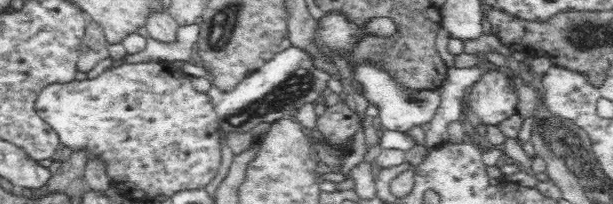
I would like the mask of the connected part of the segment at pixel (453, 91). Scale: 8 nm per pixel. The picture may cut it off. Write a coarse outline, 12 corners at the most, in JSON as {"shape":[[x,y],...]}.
{"shape":[[478,66],[447,68],[427,147],[449,142],[447,127],[462,119]]}

